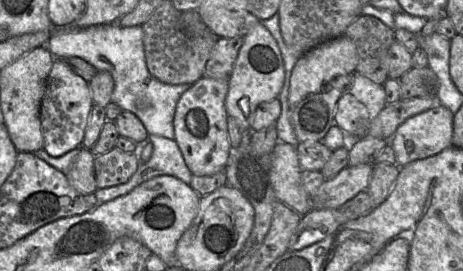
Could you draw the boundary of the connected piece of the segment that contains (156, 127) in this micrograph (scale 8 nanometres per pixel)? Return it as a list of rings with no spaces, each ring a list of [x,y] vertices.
[[[117,24],[95,25],[77,31],[54,33],[47,42],[47,48],[55,58],[66,60],[69,57],[79,57],[98,71],[109,72],[114,80],[111,102],[118,104],[122,110],[135,114],[149,135],[174,139],[173,121],[176,105],[181,95],[191,85],[165,84],[152,77],[146,66],[142,25],[131,27],[121,27]]]

